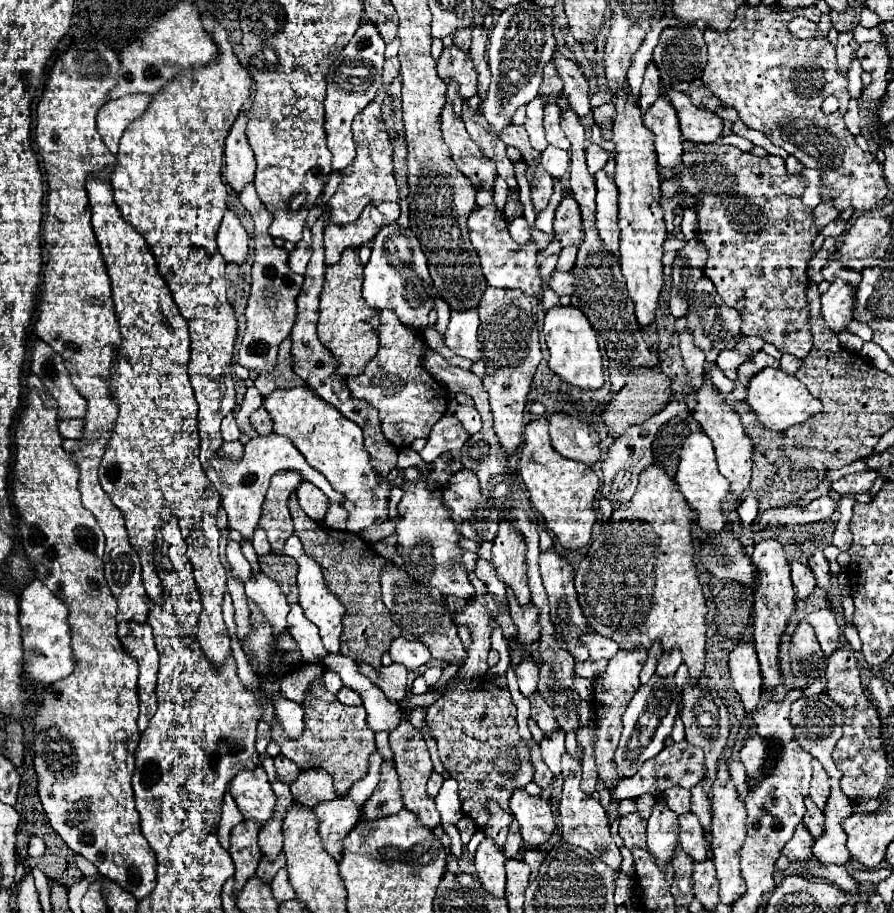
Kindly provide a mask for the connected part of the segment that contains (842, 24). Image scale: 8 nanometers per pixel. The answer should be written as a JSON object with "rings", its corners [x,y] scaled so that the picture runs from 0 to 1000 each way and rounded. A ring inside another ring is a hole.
{"rings":[[[955,1],[954,3],[950,4],[950,9],[945,13],[937,14],[930,11],[927,16],[935,33],[937,35],[945,35],[954,33],[960,26],[962,11],[962,3]]]}

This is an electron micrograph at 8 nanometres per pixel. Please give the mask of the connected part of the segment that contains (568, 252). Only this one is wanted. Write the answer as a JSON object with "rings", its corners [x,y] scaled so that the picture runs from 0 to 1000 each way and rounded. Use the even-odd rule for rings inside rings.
{"rings":[[[638,269],[638,272],[629,272],[626,283],[624,283],[624,289],[622,289],[622,296],[635,298],[635,296],[642,291],[642,285],[644,285],[644,272],[642,272],[642,269]]]}

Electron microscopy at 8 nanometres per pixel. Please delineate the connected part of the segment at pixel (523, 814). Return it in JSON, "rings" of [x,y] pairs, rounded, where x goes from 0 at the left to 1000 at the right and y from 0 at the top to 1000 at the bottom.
{"rings":[[[577,863],[570,874],[570,887],[582,903],[582,913],[593,929],[606,927],[622,909],[615,876],[609,872],[595,872],[584,863]]]}

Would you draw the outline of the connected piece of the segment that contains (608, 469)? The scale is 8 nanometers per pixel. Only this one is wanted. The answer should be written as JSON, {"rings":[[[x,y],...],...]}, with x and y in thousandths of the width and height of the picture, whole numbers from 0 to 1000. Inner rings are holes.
{"rings":[[[752,438],[740,451],[732,453],[727,460],[723,460],[720,464],[714,464],[714,467],[707,467],[702,469],[698,475],[694,475],[685,488],[678,493],[678,502],[673,506],[673,517],[676,517],[676,543],[682,545],[687,552],[696,552],[696,550],[702,550],[711,537],[711,530],[714,530],[714,521],[718,515],[723,515],[727,508],[729,508],[729,484],[732,484],[732,478],[736,473],[736,469],[747,462],[749,458],[754,456],[765,456],[765,460],[770,460],[770,467],[773,473],[783,471],[783,464],[776,460],[776,456],[765,438]]]}

